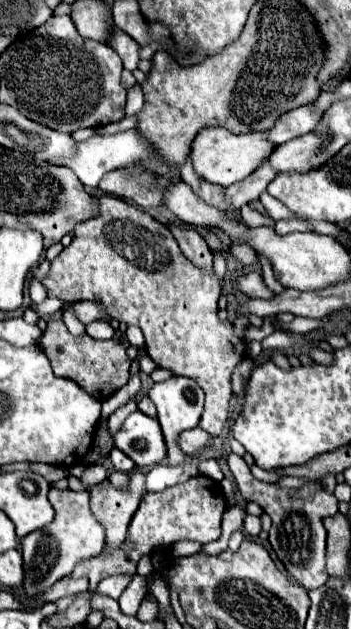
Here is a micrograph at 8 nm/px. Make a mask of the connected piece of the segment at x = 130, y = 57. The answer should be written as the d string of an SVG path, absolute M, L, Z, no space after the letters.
M115 29L115 35L109 39L109 47L113 47L119 53L125 69L129 69L129 71L139 69L141 59L139 59L139 45L135 43L135 39L131 39L123 31Z

